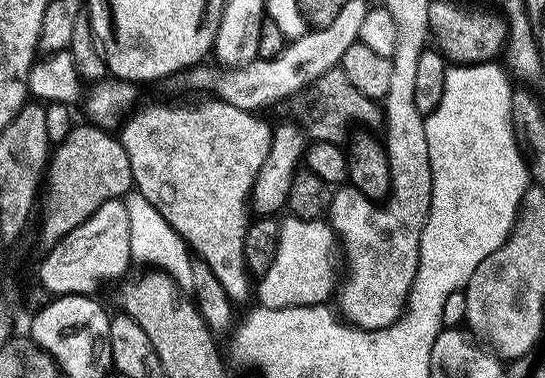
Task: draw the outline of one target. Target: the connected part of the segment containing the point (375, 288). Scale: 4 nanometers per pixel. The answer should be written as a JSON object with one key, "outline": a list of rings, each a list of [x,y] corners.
{"outline":[[[404,16],[398,23],[399,36],[396,52],[391,58],[394,75],[390,85],[390,94],[382,101],[386,121],[386,147],[390,166],[392,167],[392,194],[381,206],[351,186],[344,186],[332,197],[330,223],[336,233],[342,252],[348,255],[348,281],[343,281],[338,292],[339,311],[349,325],[362,328],[366,332],[382,332],[392,328],[404,319],[410,308],[412,287],[416,284],[416,275],[420,270],[420,251],[422,236],[428,225],[432,199],[434,198],[434,174],[430,166],[430,142],[426,142],[425,113],[418,110],[418,102],[414,102],[414,94],[418,90],[418,58],[429,47],[428,34],[430,26],[416,24],[412,16]]]}

